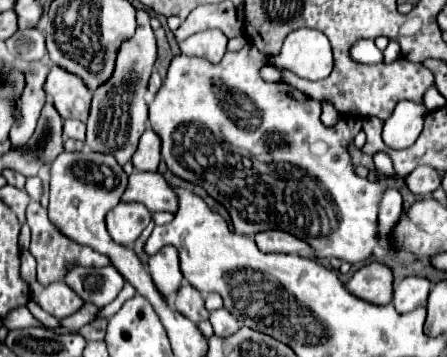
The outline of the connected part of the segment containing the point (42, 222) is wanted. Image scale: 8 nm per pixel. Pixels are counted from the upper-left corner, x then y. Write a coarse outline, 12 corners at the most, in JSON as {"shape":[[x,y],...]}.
{"shape":[[30,202],[30,252],[38,282],[62,280],[70,264],[108,266],[110,260],[66,238],[40,202]]}

